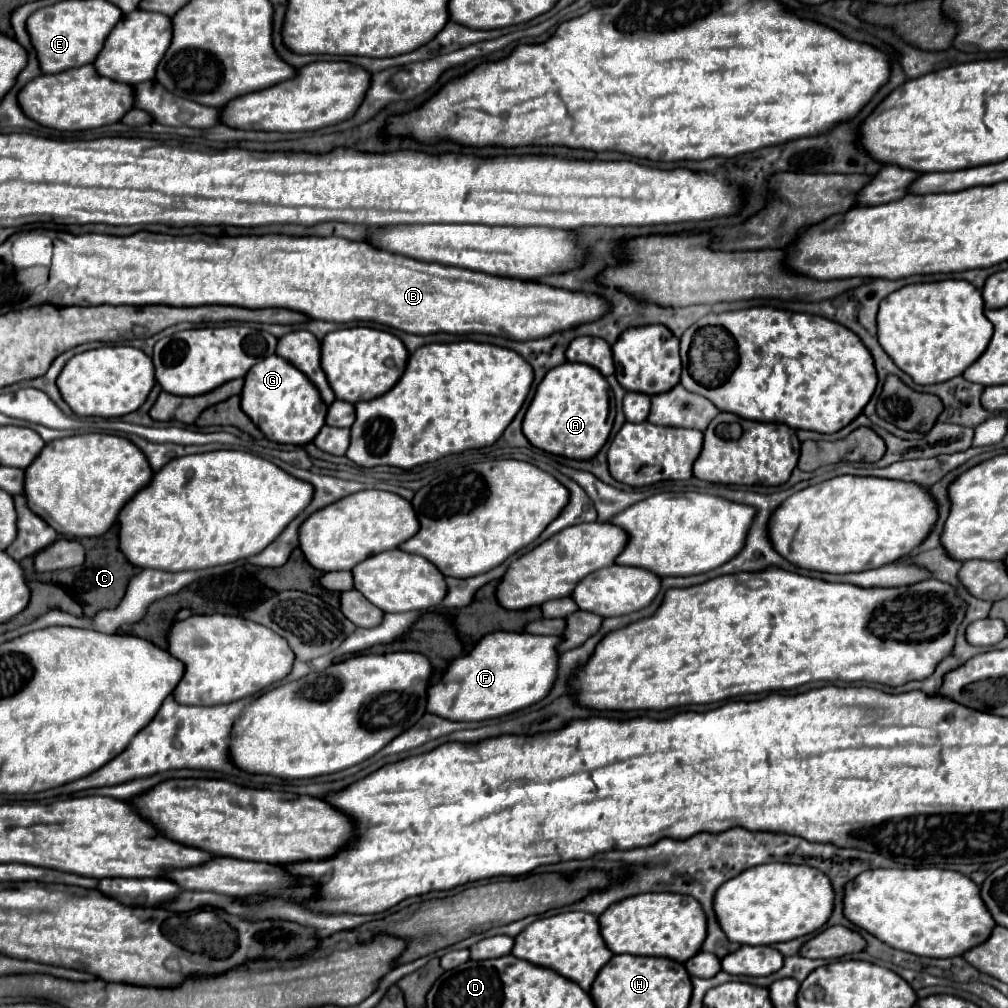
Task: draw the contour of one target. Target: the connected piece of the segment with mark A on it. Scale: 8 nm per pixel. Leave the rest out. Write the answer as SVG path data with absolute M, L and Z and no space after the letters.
M562 363L540 381L524 415L522 431L526 439L542 451L570 459L592 459L610 437L614 423L608 393L610 385L596 369L584 363Z

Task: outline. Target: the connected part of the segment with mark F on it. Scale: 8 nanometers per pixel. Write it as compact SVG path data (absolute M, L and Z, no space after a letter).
M496 631L484 635L478 645L468 653L458 657L450 663L446 675L440 683L432 685L428 691L428 713L440 715L450 721L484 721L502 717L514 711L520 711L524 707L530 707L544 699L550 689L556 683L558 677L558 657L556 651L562 637L548 637L548 635L532 635L532 633L508 633L508 631Z

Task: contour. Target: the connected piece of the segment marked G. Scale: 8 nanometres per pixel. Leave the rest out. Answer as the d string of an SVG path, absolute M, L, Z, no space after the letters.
M278 355L262 359L260 363L256 363L256 367L252 367L252 371L248 371L240 397L242 411L270 441L290 445L310 443L322 429L328 409L310 379Z

